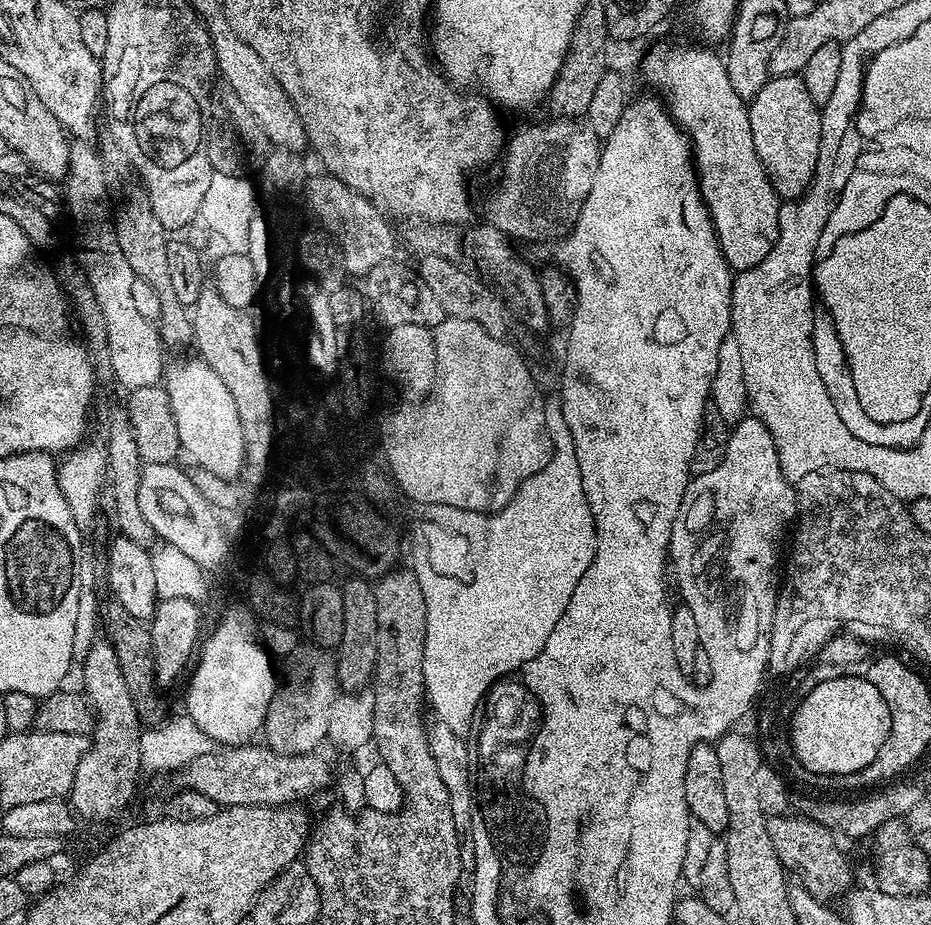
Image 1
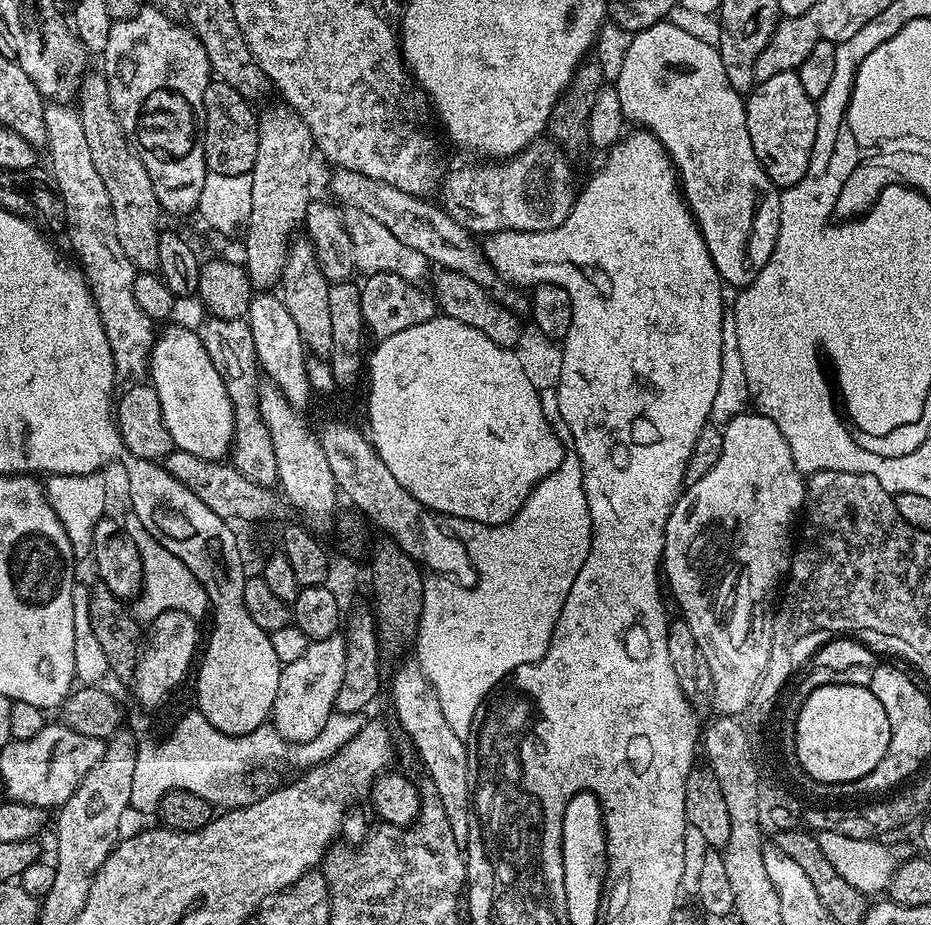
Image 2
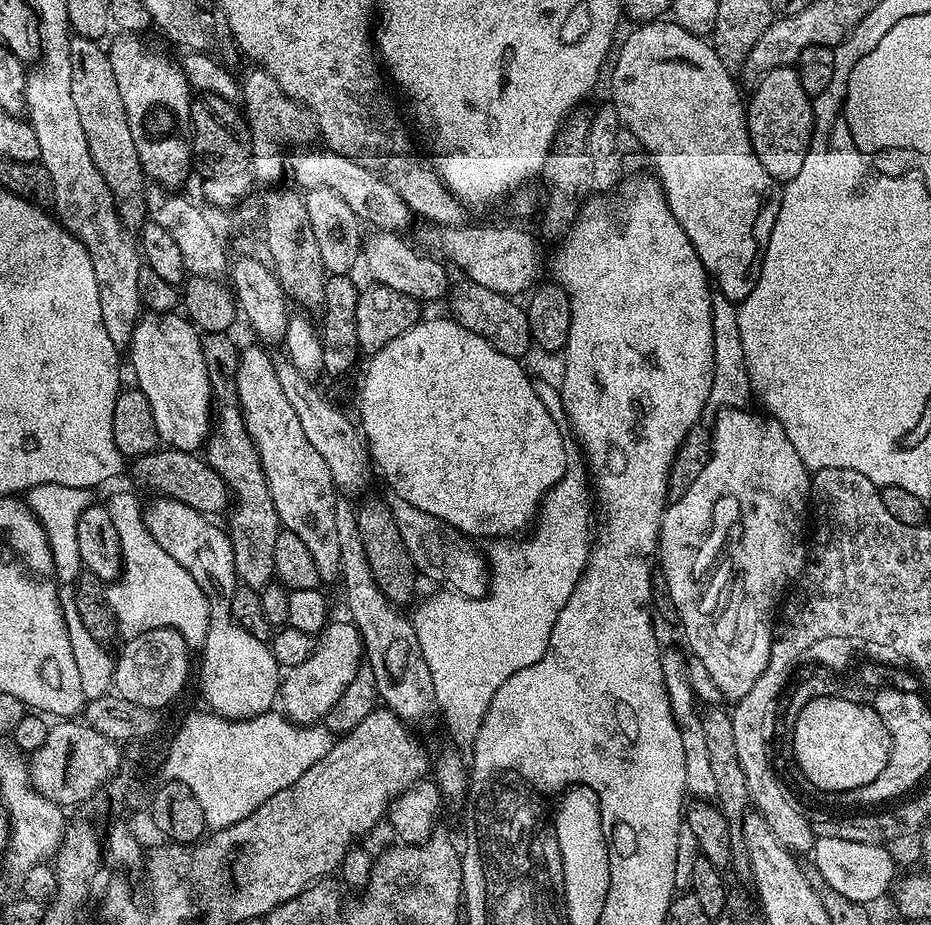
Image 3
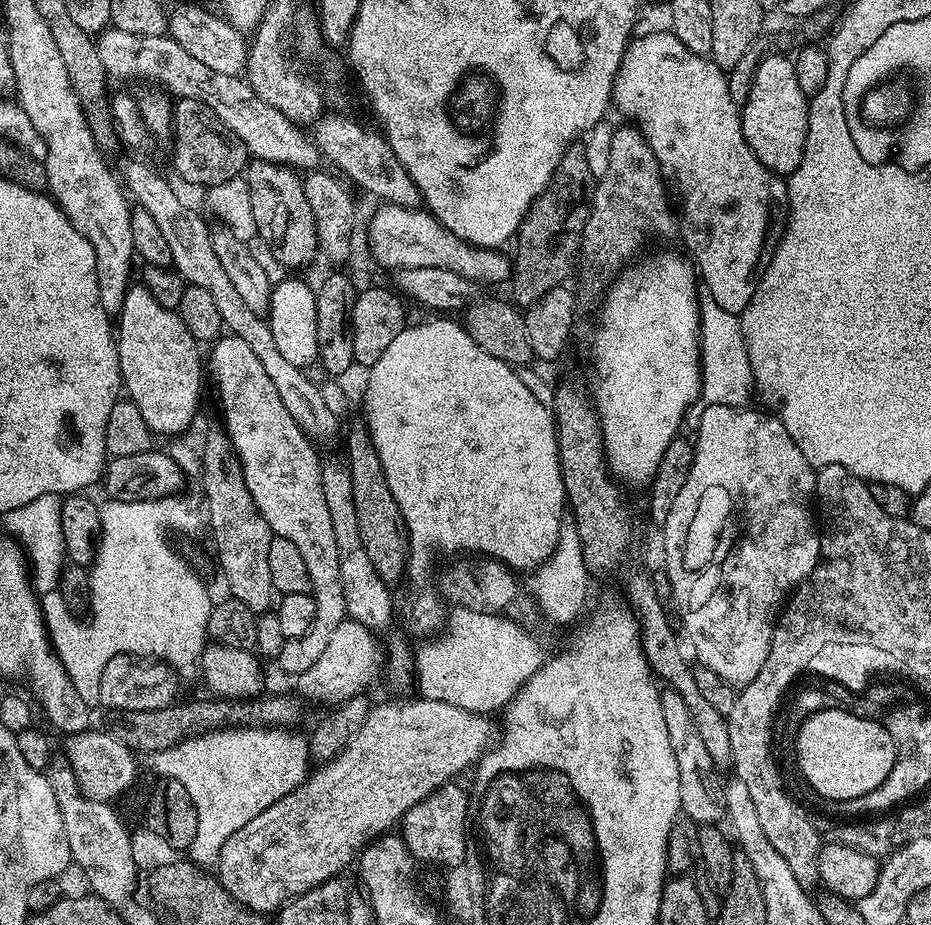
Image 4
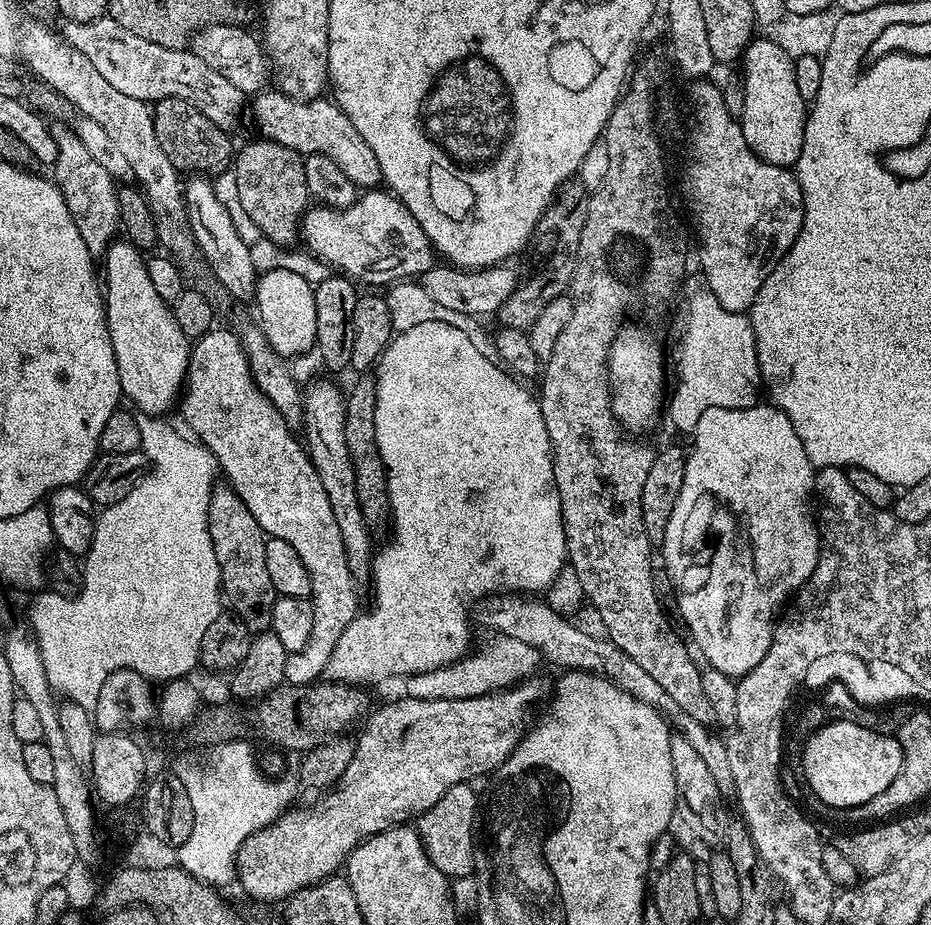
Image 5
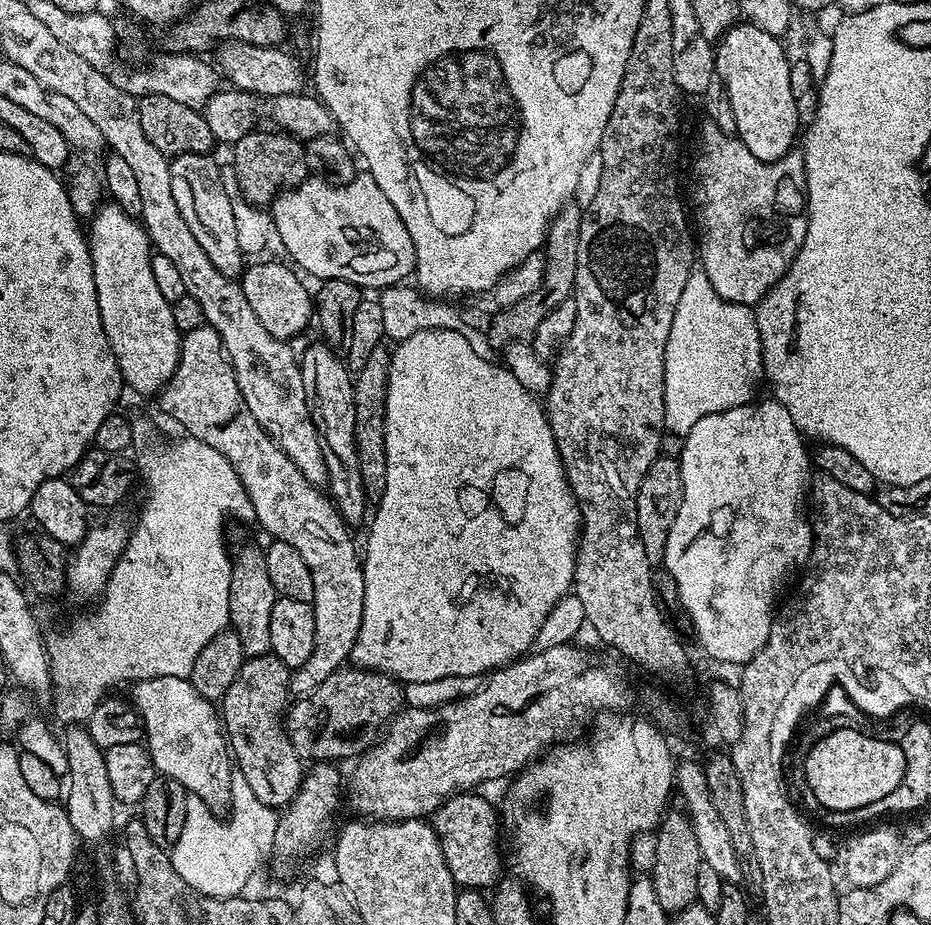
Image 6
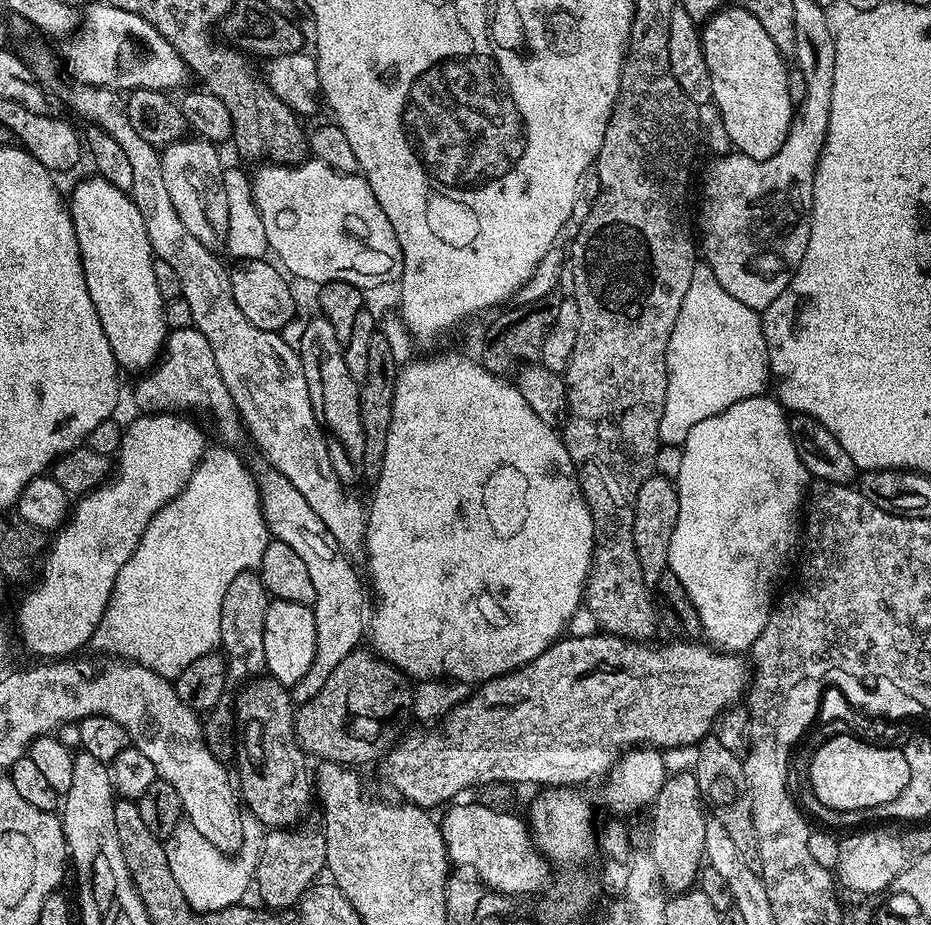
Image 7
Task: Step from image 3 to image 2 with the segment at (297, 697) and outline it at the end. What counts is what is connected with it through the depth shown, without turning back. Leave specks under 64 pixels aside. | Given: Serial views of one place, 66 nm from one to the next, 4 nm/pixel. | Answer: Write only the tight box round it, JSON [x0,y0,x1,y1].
[270,634,346,744]

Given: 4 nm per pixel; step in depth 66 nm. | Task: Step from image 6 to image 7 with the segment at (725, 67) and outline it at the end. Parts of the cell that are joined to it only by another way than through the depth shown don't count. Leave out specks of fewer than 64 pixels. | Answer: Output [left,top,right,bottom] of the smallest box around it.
[699,6,794,160]

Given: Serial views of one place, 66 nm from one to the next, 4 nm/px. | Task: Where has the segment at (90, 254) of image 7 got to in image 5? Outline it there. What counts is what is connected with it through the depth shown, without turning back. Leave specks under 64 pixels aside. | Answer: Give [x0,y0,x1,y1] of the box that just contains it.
[102,238,189,416]

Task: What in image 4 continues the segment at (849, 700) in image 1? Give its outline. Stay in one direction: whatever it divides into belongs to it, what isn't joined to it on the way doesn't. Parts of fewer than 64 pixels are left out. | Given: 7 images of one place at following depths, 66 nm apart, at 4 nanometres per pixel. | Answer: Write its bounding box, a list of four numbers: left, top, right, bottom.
[794,707,896,800]

